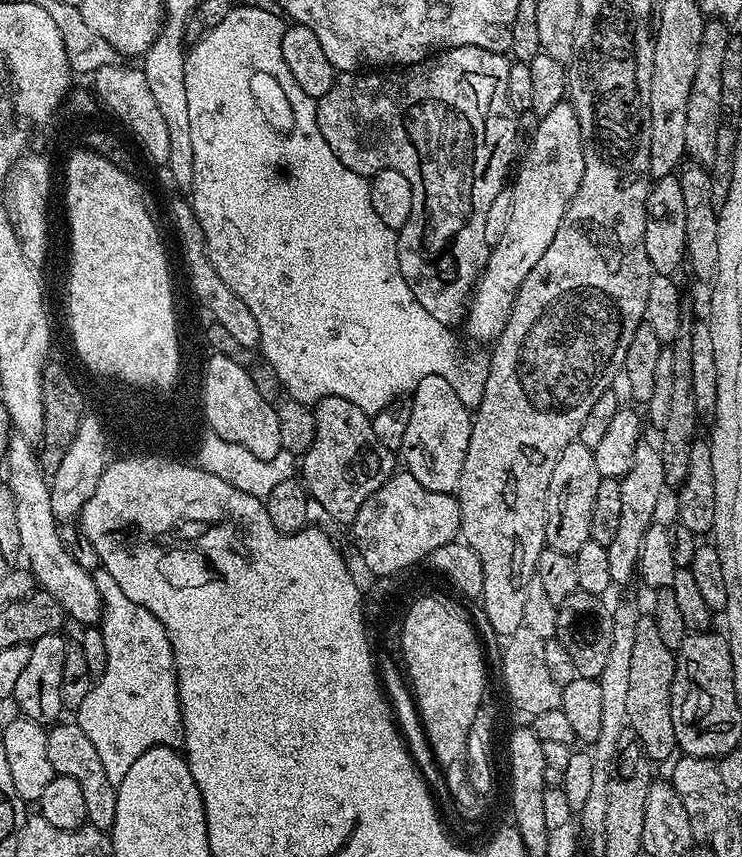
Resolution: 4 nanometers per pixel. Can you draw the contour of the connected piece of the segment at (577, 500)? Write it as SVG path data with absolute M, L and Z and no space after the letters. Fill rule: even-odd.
M579 442L566 446L558 454L558 466L550 474L548 491L548 513L546 514L547 547L574 554L590 539L590 517L594 514L594 498L598 495L598 466L594 466L594 454L591 448Z

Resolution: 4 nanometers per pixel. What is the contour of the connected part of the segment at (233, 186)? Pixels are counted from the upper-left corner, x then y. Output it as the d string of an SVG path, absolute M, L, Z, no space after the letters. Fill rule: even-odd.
M233 7L232 12L226 14L226 18L218 22L218 26L214 26L214 30L210 30L187 49L184 58L187 109L190 112L190 135L194 152L190 203L202 226L208 257L214 270L218 270L218 278L222 278L222 282L226 282L226 286L230 286L230 290L234 290L234 294L238 294L238 298L242 298L242 302L250 306L250 314L254 314L254 322L258 322L259 351L274 370L274 374L278 374L283 391L291 399L312 406L322 398L337 396L346 398L346 402L354 402L354 406L371 414L382 410L390 402L407 397L418 386L418 382L422 382L422 378L438 374L452 382L458 398L462 398L469 410L479 409L488 377L489 357L476 356L469 364L460 360L456 353L456 340L452 337L453 329L438 322L438 318L434 318L434 314L430 314L430 310L425 310L422 302L414 298L410 286L406 286L406 278L402 278L402 270L398 266L397 229L386 226L386 222L378 218L374 202L370 202L369 181L354 170L342 166L338 154L334 154L326 138L322 138L322 130L316 117L317 101L310 94L306 94L306 90L302 90L298 82L294 82L294 74L290 74L290 66L286 66L282 58L285 21L269 8Z

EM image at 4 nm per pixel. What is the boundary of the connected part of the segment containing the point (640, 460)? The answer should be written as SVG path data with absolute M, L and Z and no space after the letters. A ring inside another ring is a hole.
M641 442L634 450L634 462L625 476L619 477L622 490L622 515L614 542L610 542L610 578L613 585L628 584L637 575L637 564L647 530L657 519L656 511L660 508L660 495L666 492L662 474L660 449L655 443Z

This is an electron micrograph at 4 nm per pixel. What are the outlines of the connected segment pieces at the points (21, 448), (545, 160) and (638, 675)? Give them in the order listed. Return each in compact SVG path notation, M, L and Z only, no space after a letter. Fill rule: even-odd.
M19 434L13 435L8 444L8 477L6 483L16 500L18 534L23 555L28 555L27 567L36 577L39 587L49 592L65 613L77 620L80 626L99 625L102 615L102 597L96 585L93 573L72 556L63 535L56 533L56 522L50 508L50 480L40 466L37 451L33 443Z
M572 103L554 106L550 114L539 117L535 122L536 129L532 132L528 153L521 164L519 161L510 184L512 205L506 230L502 230L502 238L491 245L486 266L476 280L466 305L466 325L469 334L476 340L492 342L502 334L526 274L538 266L538 258L542 258L542 254L546 254L546 246L554 242L554 234L582 182L584 132Z
M652 618L637 619L634 630L634 651L630 658L630 690L626 697L626 714L628 715L627 727L638 734L640 745L649 760L673 759L672 752L677 751L676 735L674 734L674 718L672 717L672 683L674 682L674 670L676 669L676 653L662 642L658 634L658 626Z

